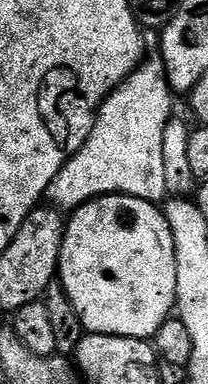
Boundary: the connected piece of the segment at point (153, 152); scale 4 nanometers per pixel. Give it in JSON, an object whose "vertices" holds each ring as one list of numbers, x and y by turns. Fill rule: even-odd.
{"vertices":[[145,34,144,49,146,54,140,66,122,86,115,87,105,103,100,106,100,112,96,115,96,124,86,145,82,145,78,153,71,155,64,168,58,173,58,177,50,181,47,202,61,212,71,213,83,203,97,199,99,195,129,195,151,203,169,198,166,189,166,164,162,158,162,137,166,133,166,125,174,117,172,111,174,92,172,86,168,84,166,65,160,52,159,34]]}

